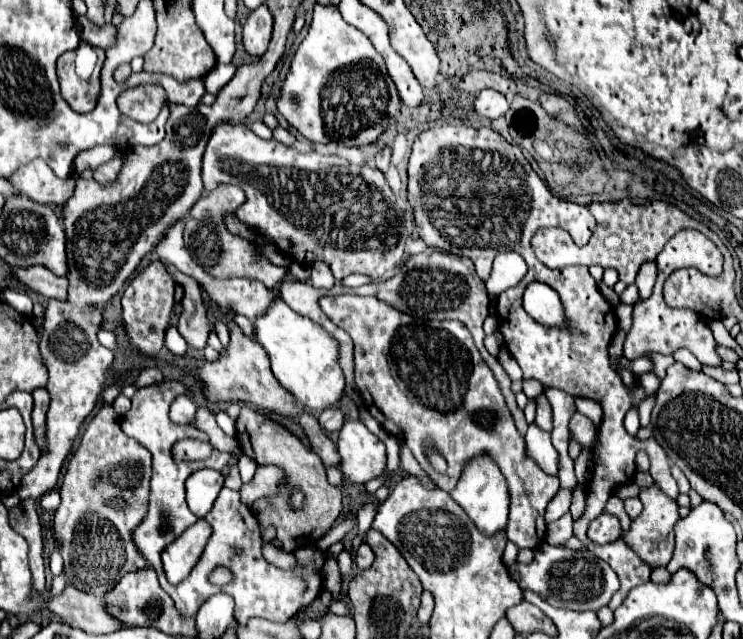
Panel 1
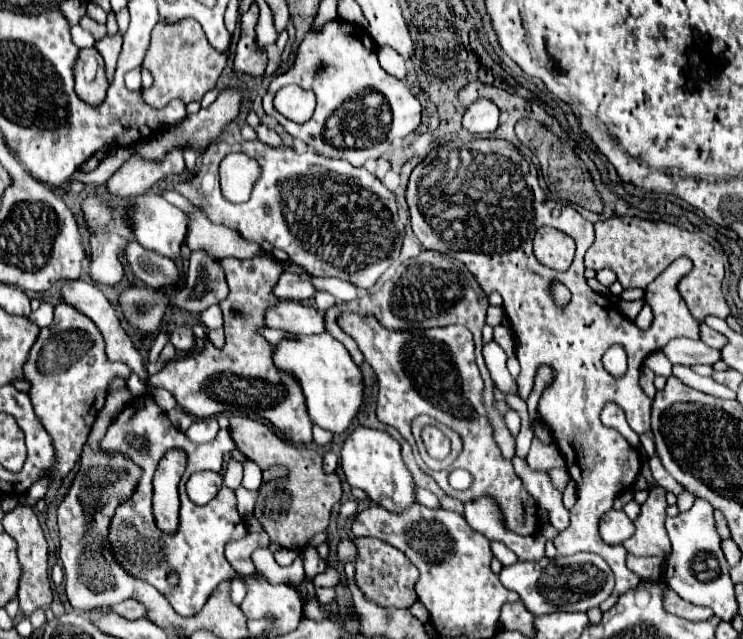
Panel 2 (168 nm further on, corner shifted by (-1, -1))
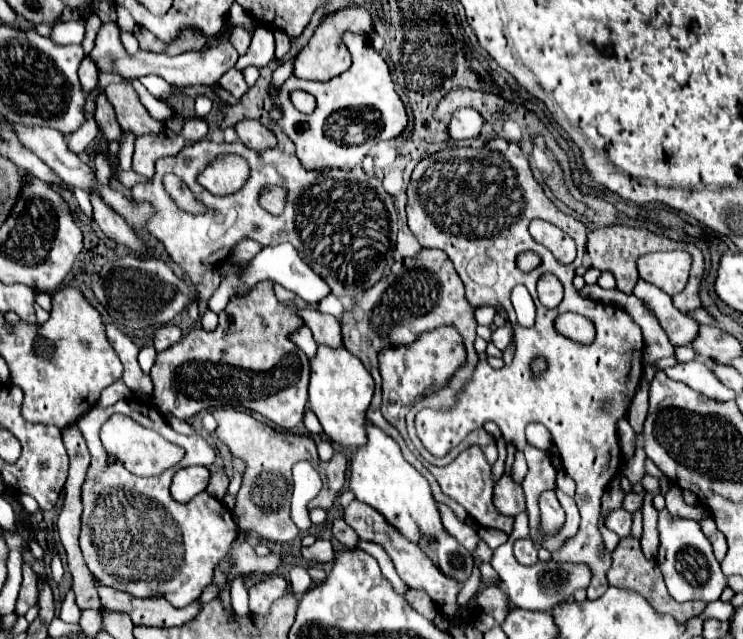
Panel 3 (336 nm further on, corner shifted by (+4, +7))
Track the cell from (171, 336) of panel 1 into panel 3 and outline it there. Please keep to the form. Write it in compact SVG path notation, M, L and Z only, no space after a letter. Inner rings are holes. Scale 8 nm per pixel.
M146 345L140 349L140 355L138 355L138 361L140 361L140 367L144 373L150 373L154 361L156 361L156 349L154 345Z

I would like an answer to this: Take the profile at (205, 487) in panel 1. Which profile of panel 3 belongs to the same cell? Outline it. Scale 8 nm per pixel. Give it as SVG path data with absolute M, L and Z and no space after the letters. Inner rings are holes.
M188 467L180 469L172 481L172 497L180 503L188 503L200 491L208 487L210 471L206 467Z

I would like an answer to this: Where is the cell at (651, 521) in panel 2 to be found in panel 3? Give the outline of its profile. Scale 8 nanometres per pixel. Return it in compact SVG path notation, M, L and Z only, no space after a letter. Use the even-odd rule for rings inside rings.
M632 535L620 539L620 545L618 549L612 553L612 567L608 571L608 583L610 585L618 585L618 587L628 587L628 589L636 589L636 591L642 591L642 595L650 601L650 605L660 611L660 613L668 613L676 619L690 619L692 615L700 615L700 611L704 611L706 603L700 603L700 601L686 601L686 603L678 603L674 601L664 583L662 583L662 575L660 575L660 569L656 567L654 561L648 561L644 555L642 555L642 547L640 547L640 539L634 539Z

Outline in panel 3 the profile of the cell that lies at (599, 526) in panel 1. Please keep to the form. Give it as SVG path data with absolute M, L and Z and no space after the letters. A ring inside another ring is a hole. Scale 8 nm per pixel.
M614 509L614 511L608 511L606 519L604 519L604 525L614 531L618 537L626 537L630 535L630 527L632 527L632 515L624 509Z

